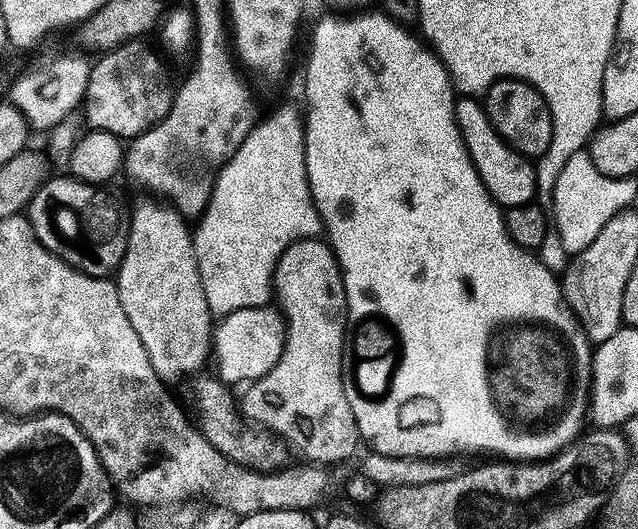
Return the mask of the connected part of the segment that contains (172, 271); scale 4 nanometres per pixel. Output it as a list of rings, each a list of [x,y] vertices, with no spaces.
[[[151,197],[143,198],[147,199],[130,212],[127,252],[117,272],[121,309],[125,309],[137,337],[141,337],[141,345],[145,345],[145,353],[149,353],[160,379],[186,380],[202,372],[213,355],[213,316],[197,269],[193,231],[174,207]]]

